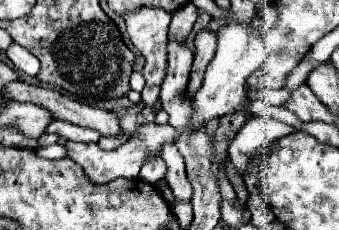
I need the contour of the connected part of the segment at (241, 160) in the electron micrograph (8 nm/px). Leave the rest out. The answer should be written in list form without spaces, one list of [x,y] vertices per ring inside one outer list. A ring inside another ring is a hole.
[[[257,116],[251,118],[251,122],[245,124],[239,130],[239,134],[233,138],[233,142],[229,144],[229,156],[231,156],[231,162],[237,170],[237,174],[243,176],[243,172],[249,166],[247,158],[253,158],[257,150],[261,150],[269,142],[289,136],[297,130],[299,128],[287,126],[287,124],[273,120],[273,118],[257,118]]]

